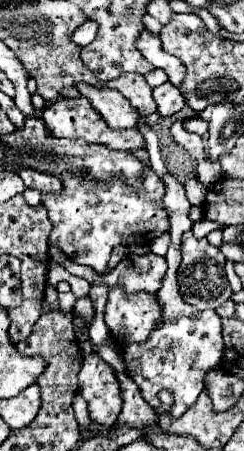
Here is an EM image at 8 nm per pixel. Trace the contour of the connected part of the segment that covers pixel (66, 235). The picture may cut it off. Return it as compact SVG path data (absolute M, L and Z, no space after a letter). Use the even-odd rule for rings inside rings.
M136 149L132 155L144 163L140 189L134 189L118 175L112 175L106 183L98 183L88 179L86 171L80 175L66 171L60 175L62 191L42 195L42 203L48 209L48 219L54 225L50 245L58 245L72 261L92 267L98 273L106 271L110 253L116 245L148 245L170 227L166 211L162 211L162 195L166 193L166 187L162 187L162 179L150 167L148 151Z

